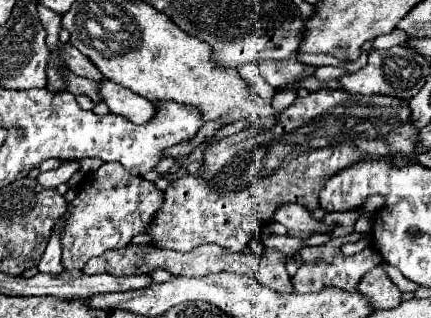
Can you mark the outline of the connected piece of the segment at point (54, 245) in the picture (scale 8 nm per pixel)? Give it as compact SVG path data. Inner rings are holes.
M57 233L51 235L51 239L49 239L45 255L43 255L41 263L39 263L39 271L51 273L51 275L59 275L63 271L63 265L61 265L61 245L59 245L59 239L57 239Z

